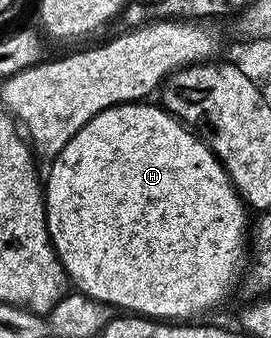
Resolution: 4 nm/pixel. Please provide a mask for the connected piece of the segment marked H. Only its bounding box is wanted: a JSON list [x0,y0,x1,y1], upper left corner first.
[44,102,250,322]

